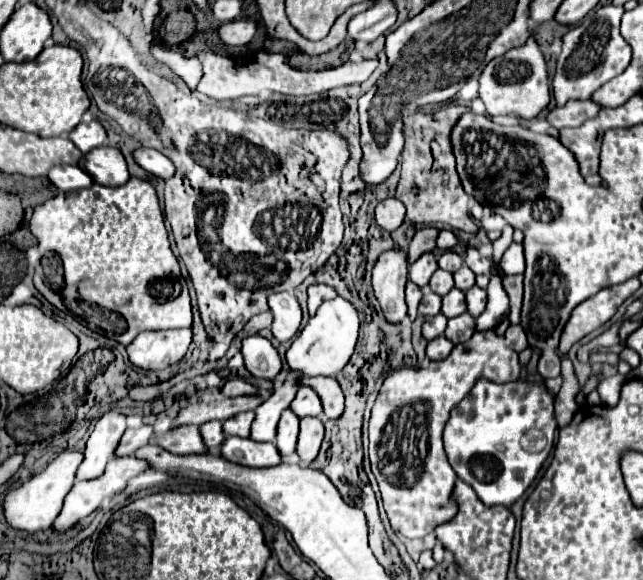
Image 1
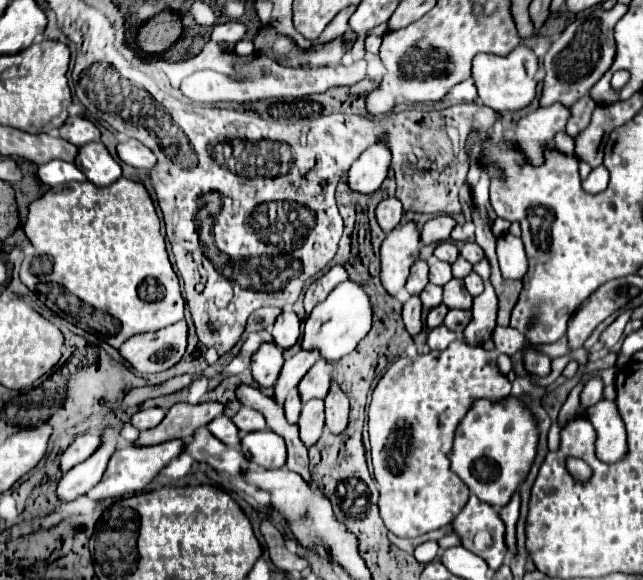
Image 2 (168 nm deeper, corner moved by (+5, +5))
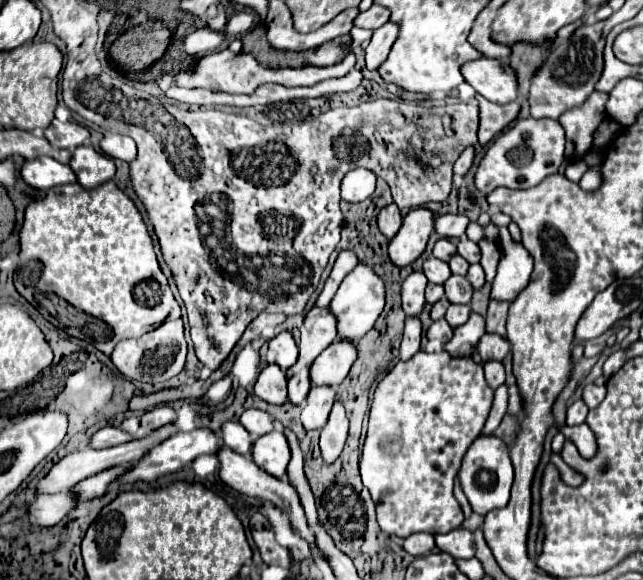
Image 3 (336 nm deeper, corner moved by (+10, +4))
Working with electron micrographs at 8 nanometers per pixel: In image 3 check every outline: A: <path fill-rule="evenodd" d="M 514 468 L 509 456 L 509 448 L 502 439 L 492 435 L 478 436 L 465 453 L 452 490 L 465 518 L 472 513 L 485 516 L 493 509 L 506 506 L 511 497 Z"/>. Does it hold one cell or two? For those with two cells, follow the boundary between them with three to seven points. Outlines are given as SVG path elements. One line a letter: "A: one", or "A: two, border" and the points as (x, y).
A: two, border (457, 476), (461, 490), (473, 512)

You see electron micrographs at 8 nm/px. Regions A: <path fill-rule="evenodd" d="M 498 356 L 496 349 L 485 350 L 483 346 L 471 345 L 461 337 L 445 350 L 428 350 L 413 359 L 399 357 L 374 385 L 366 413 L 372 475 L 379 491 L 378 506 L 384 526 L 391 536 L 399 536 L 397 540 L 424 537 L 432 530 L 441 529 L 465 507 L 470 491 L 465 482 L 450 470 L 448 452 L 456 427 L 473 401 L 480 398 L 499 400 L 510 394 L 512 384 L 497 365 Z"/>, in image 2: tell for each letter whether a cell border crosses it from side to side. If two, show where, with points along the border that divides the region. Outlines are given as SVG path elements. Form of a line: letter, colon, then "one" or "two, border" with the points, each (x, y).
A: one

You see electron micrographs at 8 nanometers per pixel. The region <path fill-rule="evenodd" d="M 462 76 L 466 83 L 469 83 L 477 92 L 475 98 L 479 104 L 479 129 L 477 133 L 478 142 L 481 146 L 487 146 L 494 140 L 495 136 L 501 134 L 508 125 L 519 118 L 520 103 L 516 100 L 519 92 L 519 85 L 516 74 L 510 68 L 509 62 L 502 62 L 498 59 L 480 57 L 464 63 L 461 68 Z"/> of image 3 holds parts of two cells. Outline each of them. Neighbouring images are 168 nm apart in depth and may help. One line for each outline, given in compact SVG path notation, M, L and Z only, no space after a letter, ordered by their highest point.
M480 57L464 63L461 73L466 83L491 103L505 105L518 96L520 86L508 61Z
M476 94L475 98L478 99L480 107L477 137L479 144L484 147L489 145L505 128L508 128L510 123L519 118L520 103L511 101L505 105L498 105L487 101L479 94Z

